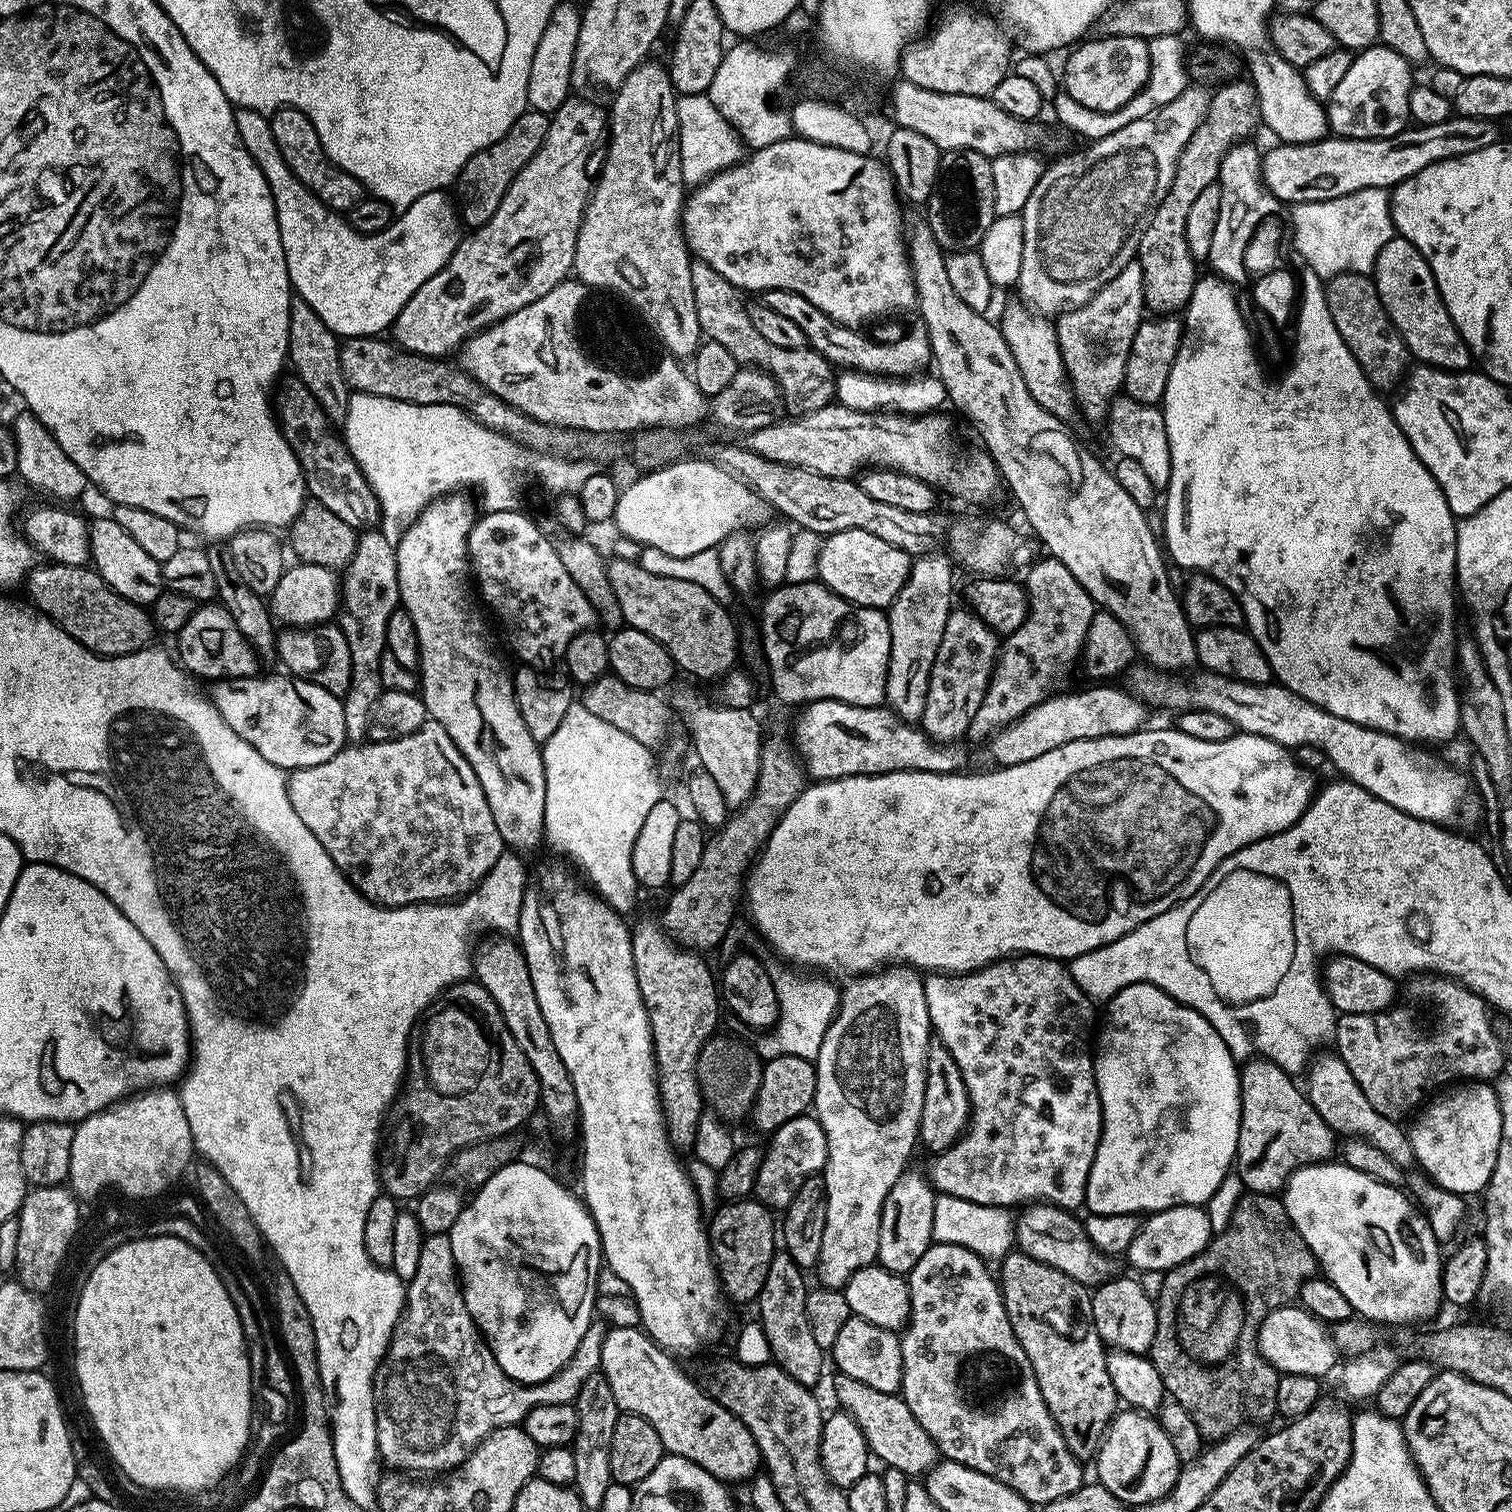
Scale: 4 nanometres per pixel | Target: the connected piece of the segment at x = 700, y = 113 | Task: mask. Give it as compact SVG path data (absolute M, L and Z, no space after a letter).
M706 94L679 95L676 100L680 144L679 156L685 185L699 186L722 169L739 163L746 154L746 146L730 122L719 114L718 108L710 102Z

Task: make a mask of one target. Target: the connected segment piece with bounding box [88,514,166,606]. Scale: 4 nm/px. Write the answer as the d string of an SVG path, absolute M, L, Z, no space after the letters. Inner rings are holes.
M104 514L88 525L90 538L90 564L96 573L103 578L106 586L114 590L122 598L141 606L151 606L163 592L164 570L161 561L150 558L118 522L112 520L111 515Z

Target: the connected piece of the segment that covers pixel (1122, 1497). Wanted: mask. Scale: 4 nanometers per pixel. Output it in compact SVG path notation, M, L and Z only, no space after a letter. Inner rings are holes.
M1120 1410L1113 1416L1104 1434L1104 1441L1096 1451L1095 1464L1095 1479L1125 1506L1153 1504L1170 1494L1182 1467L1159 1419L1155 1415L1135 1410Z

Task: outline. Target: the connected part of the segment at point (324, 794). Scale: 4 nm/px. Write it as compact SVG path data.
M434 719L425 720L424 724L414 734L406 734L402 738L394 738L386 742L360 742L355 746L345 746L340 749L330 762L322 762L318 766L293 768L287 773L286 783L290 806L294 806L294 814L302 818L302 822L322 842L322 850L334 858L338 870L356 889L374 904L383 904L386 908L401 908L407 904L430 904L433 902L452 902L463 898L475 889L483 880L485 874L498 862L498 858L506 850L502 834L498 834L498 826L494 826L494 814L486 802L486 794L466 758L454 746L450 734L442 730L442 726Z

